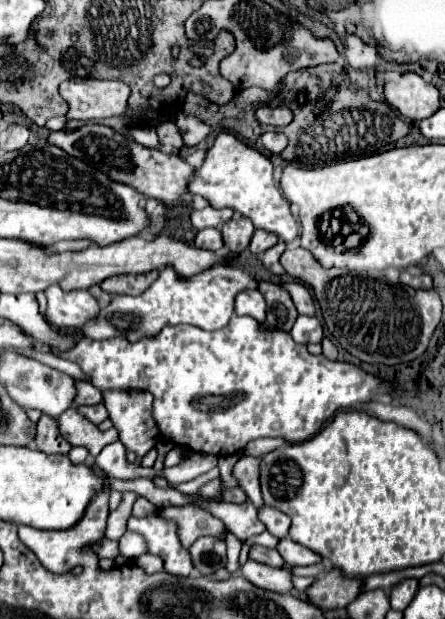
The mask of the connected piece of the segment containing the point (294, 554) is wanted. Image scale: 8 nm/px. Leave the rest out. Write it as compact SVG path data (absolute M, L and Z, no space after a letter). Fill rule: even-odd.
M281 538L279 546L277 546L281 558L285 560L285 564L289 564L291 568L295 566L313 566L313 564L321 564L321 556L317 556L317 552L295 544L291 538Z

